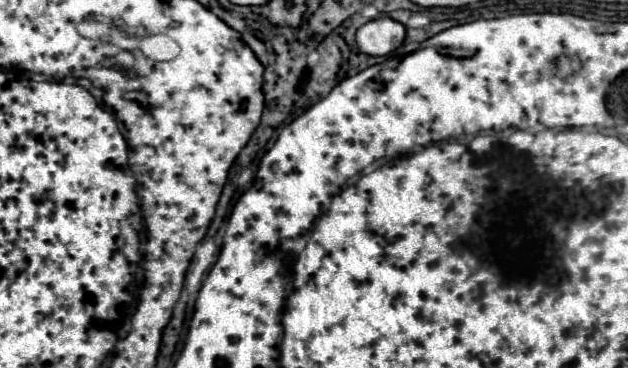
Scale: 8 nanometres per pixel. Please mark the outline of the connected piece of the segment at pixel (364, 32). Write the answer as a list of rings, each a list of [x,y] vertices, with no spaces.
[[[379,17],[357,29],[357,47],[365,55],[389,55],[405,39],[405,27],[391,17]]]

